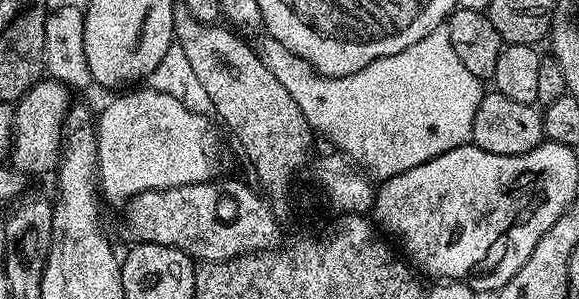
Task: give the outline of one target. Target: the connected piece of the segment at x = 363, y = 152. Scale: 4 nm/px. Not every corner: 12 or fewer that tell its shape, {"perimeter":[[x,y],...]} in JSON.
{"perimeter":[[448,27],[346,76],[255,51],[370,177],[473,139],[483,82]]}

